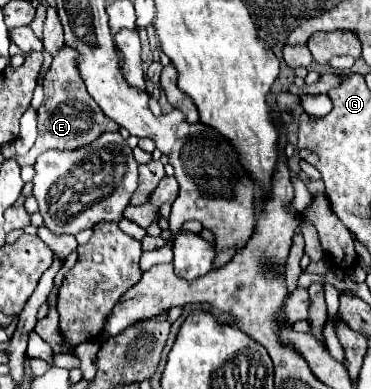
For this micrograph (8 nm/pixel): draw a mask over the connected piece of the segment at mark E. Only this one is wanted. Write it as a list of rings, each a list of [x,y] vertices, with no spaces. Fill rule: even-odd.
[[[63,47],[57,57],[53,57],[53,63],[43,79],[43,91],[45,91],[45,99],[37,111],[37,141],[31,147],[31,151],[24,156],[16,156],[20,167],[31,165],[36,162],[36,158],[45,151],[51,149],[59,149],[59,151],[71,151],[71,149],[79,149],[83,145],[93,143],[95,139],[101,137],[101,133],[105,131],[117,131],[119,125],[111,119],[107,119],[107,115],[99,109],[99,105],[91,99],[91,95],[87,93],[83,79],[79,77],[79,71],[75,69],[75,51],[69,47]]]

